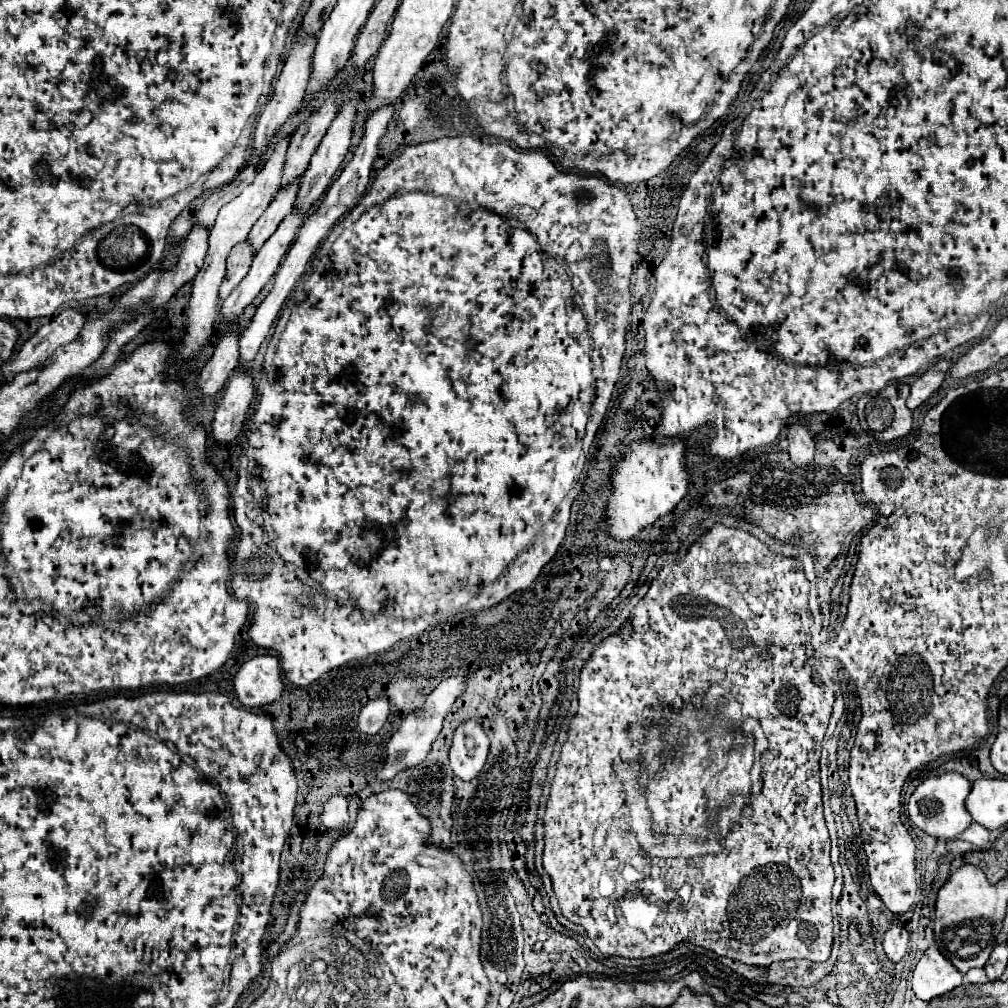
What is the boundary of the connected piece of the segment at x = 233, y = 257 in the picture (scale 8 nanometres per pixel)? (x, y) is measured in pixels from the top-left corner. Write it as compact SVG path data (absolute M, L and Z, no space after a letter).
M247 240L233 246L233 250L227 256L227 274L225 274L225 280L219 288L219 298L221 300L227 298L231 294L231 290L247 276L249 266L253 262L253 256L255 256L253 246Z

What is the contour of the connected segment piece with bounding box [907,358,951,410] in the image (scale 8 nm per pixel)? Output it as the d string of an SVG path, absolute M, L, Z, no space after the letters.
M941 358L939 362L935 362L927 372L923 372L913 384L911 384L911 396L907 398L907 408L917 408L919 404L923 404L945 380L947 372L951 368L951 360Z

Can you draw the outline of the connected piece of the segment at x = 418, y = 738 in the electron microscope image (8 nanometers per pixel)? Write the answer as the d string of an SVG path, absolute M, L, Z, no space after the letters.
M451 676L451 678L443 680L443 682L427 696L425 706L419 708L419 710L415 710L415 712L411 712L411 714L403 720L401 728L391 736L391 740L389 740L389 744L387 744L387 762L385 762L383 770L377 772L377 780L391 780L391 778L395 778L399 772L409 770L409 768L421 764L421 762L427 758L433 740L435 740L437 734L441 732L441 724L443 724L445 714L449 712L449 708L451 708L451 704L455 702L457 694L461 694L461 690L465 690L465 680L467 680L465 676Z

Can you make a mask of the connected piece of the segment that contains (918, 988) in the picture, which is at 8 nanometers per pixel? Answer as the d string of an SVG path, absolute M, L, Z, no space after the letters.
M929 946L913 970L913 992L929 1002L961 984L961 972L937 950Z

